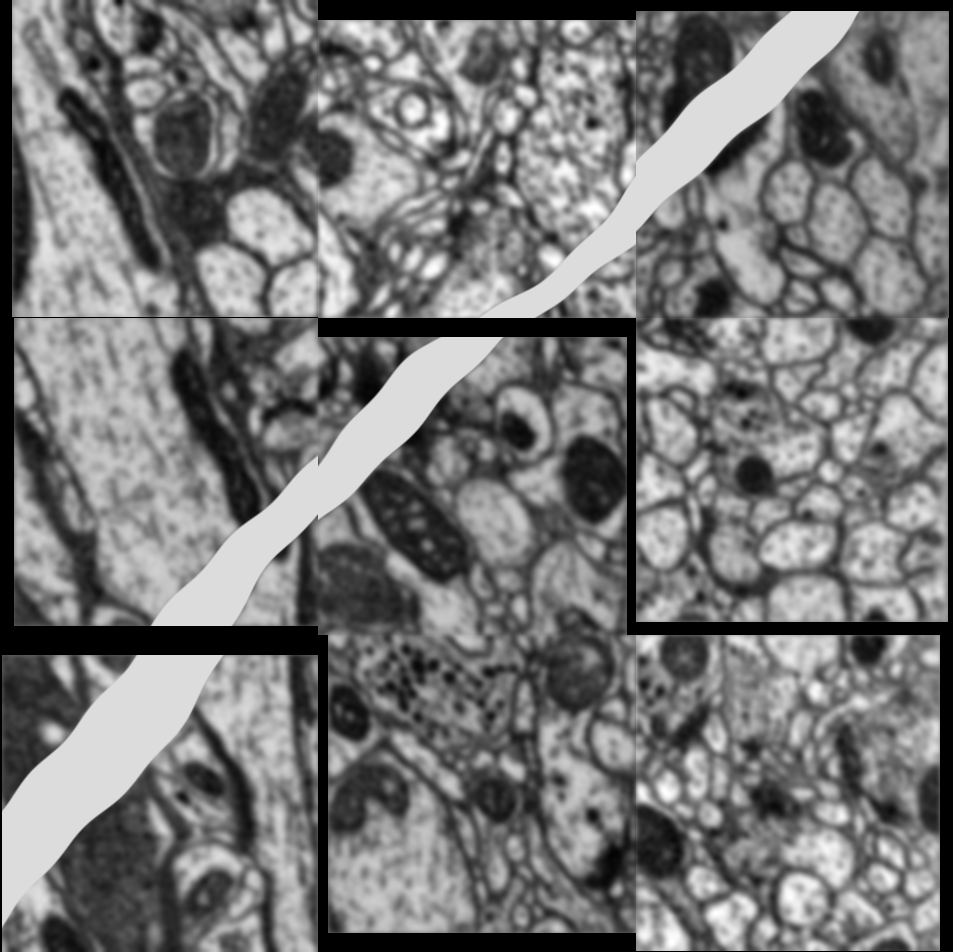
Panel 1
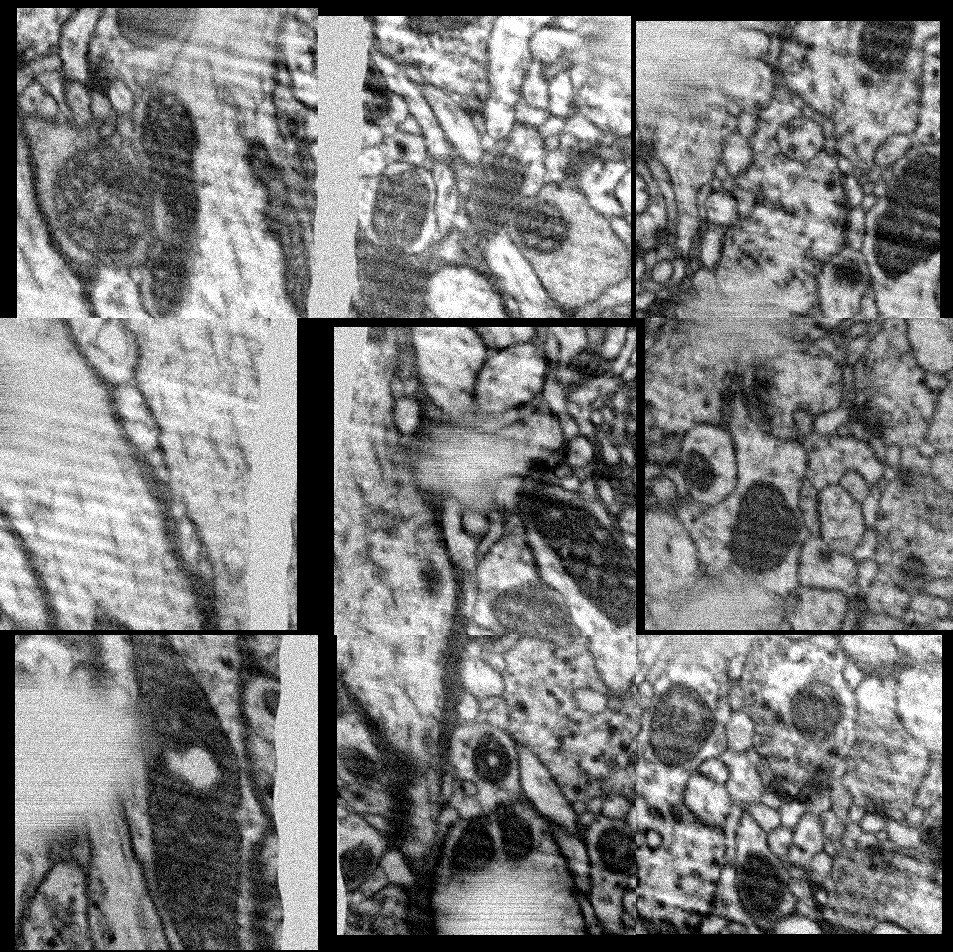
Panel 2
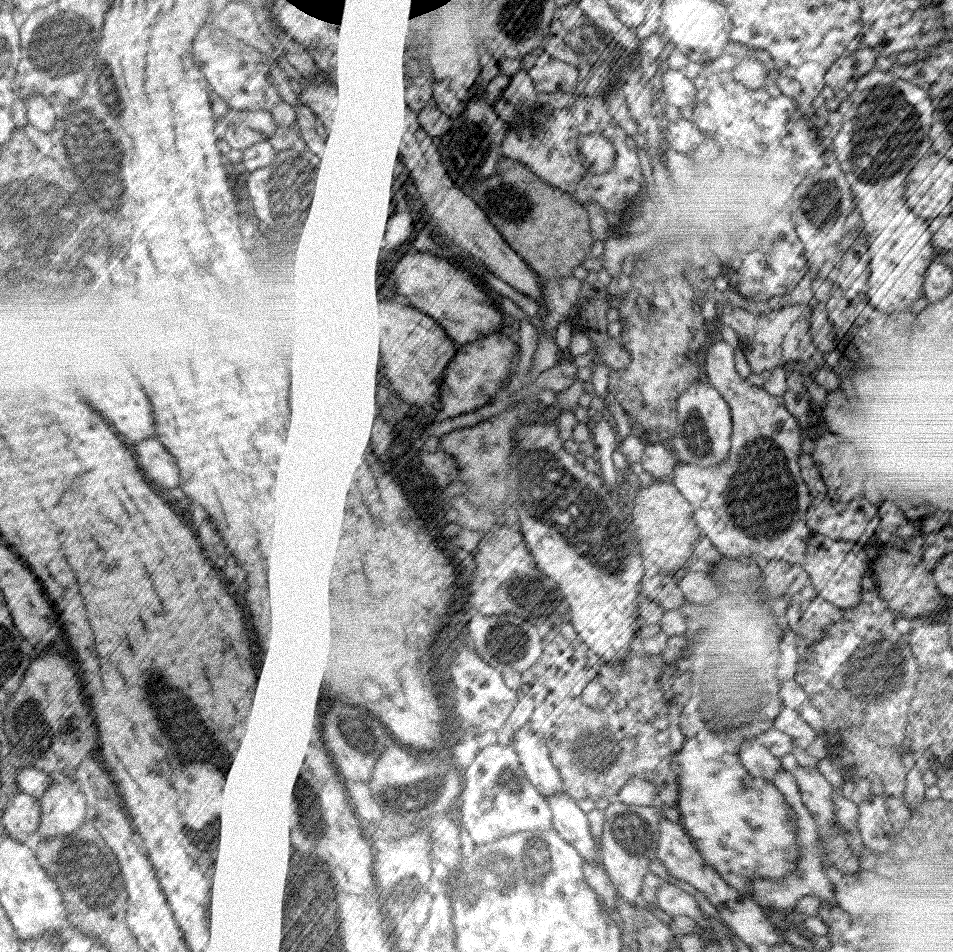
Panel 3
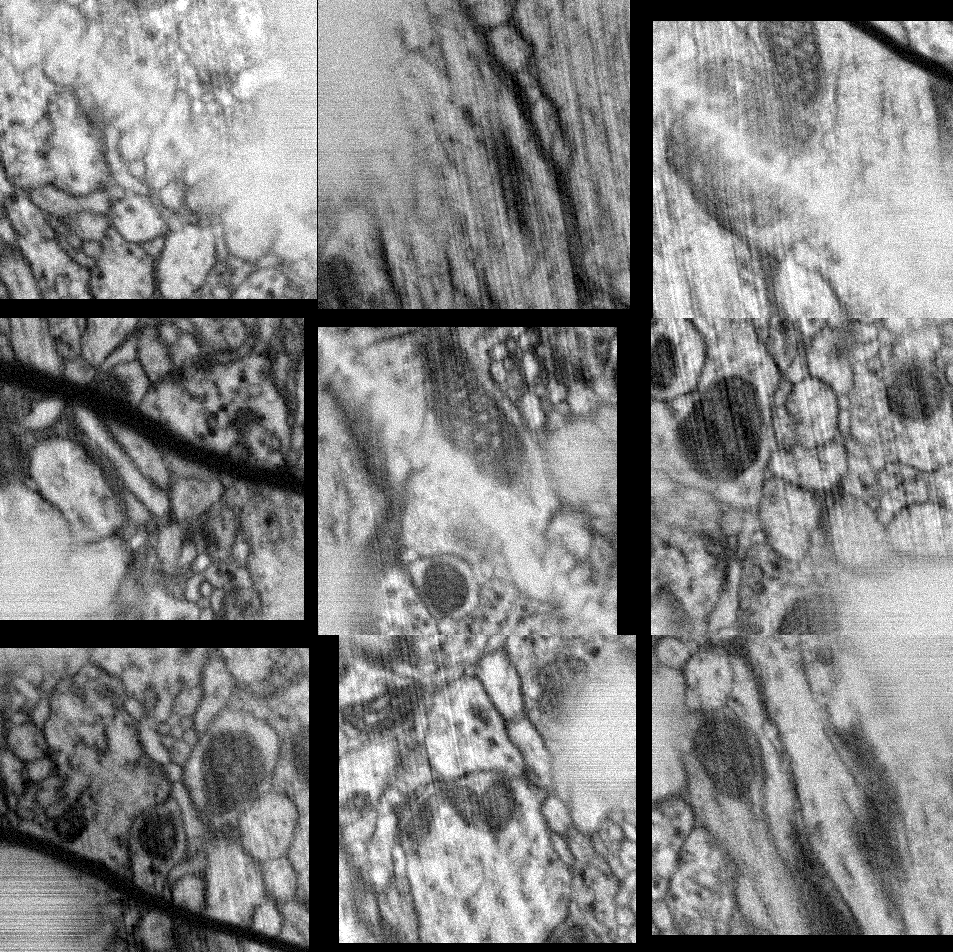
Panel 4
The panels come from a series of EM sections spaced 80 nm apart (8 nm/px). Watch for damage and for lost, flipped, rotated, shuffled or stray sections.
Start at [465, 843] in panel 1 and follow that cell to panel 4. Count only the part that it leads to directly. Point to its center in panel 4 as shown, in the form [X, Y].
[538, 762]

